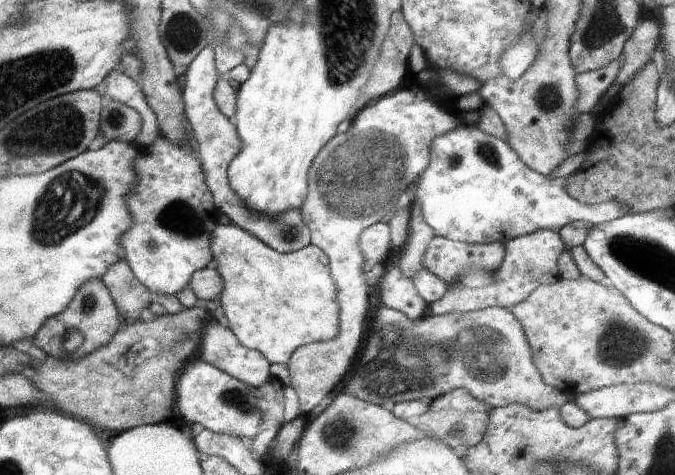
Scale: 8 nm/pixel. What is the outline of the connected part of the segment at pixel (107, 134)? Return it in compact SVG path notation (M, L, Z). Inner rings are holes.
M111 99L105 100L101 108L100 132L107 141L135 144L141 129L142 120L136 109Z

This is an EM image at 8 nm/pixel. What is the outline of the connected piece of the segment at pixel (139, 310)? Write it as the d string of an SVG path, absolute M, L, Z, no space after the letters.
M125 258L110 266L101 281L123 323L140 322L149 316L148 308L155 301L155 296L135 277Z

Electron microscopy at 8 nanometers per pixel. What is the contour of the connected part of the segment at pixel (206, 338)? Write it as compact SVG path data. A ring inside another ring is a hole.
M213 319L209 320L209 323L206 324L206 330L202 332L202 344L199 346L198 357L215 366L218 370L237 378L240 382L255 388L260 388L266 382L270 382L270 376L272 376L271 364L262 352L242 346L230 329L224 328L222 324Z

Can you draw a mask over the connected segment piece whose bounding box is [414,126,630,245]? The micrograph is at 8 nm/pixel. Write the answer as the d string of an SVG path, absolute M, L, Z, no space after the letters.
M458 126L456 130L438 136L430 148L430 166L415 185L415 199L419 202L426 224L434 234L466 244L507 243L512 238L536 230L558 230L570 222L588 222L597 225L627 215L630 210L622 202L588 205L578 202L566 192L570 176L548 178L523 164L516 151L503 140L498 140L477 126Z

